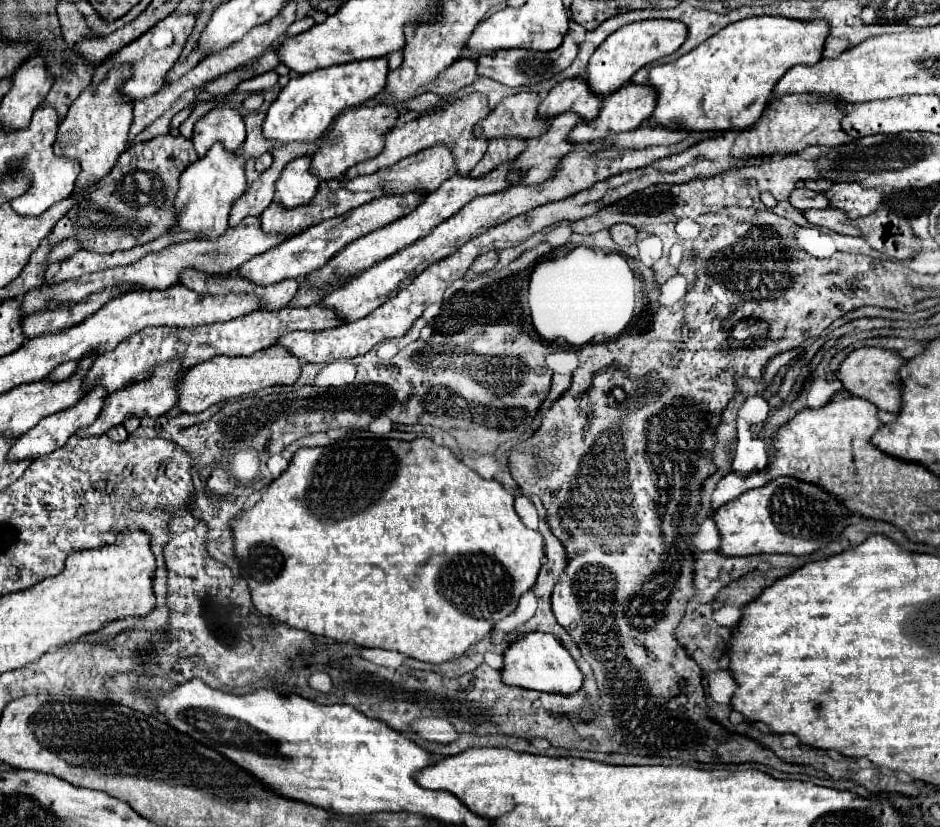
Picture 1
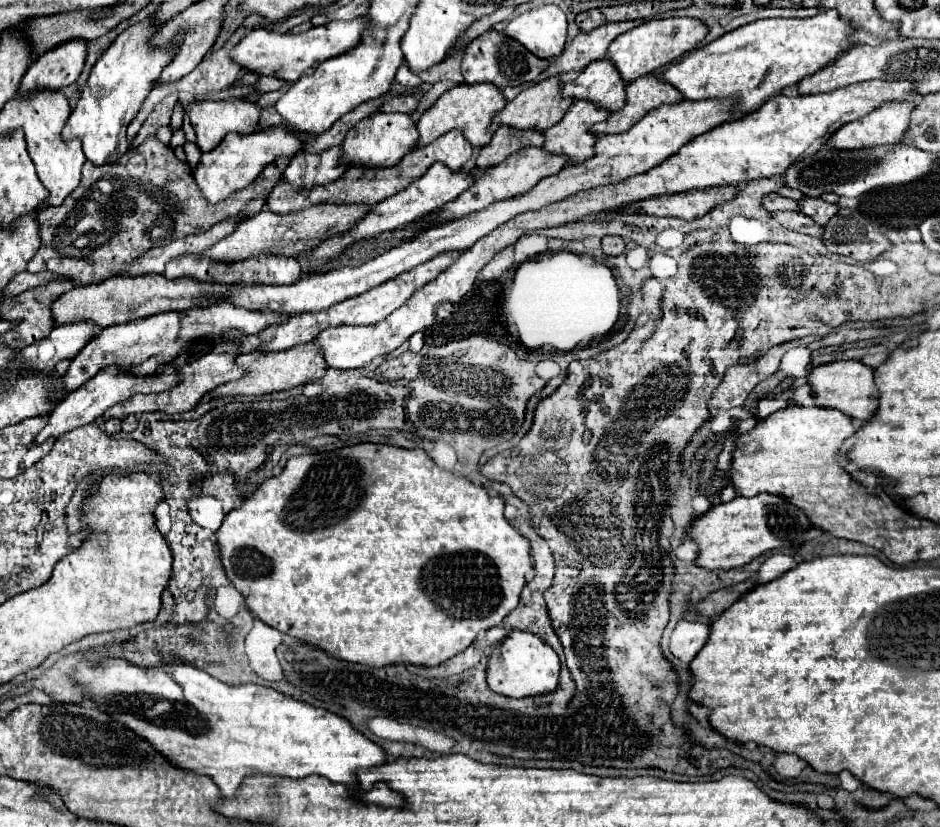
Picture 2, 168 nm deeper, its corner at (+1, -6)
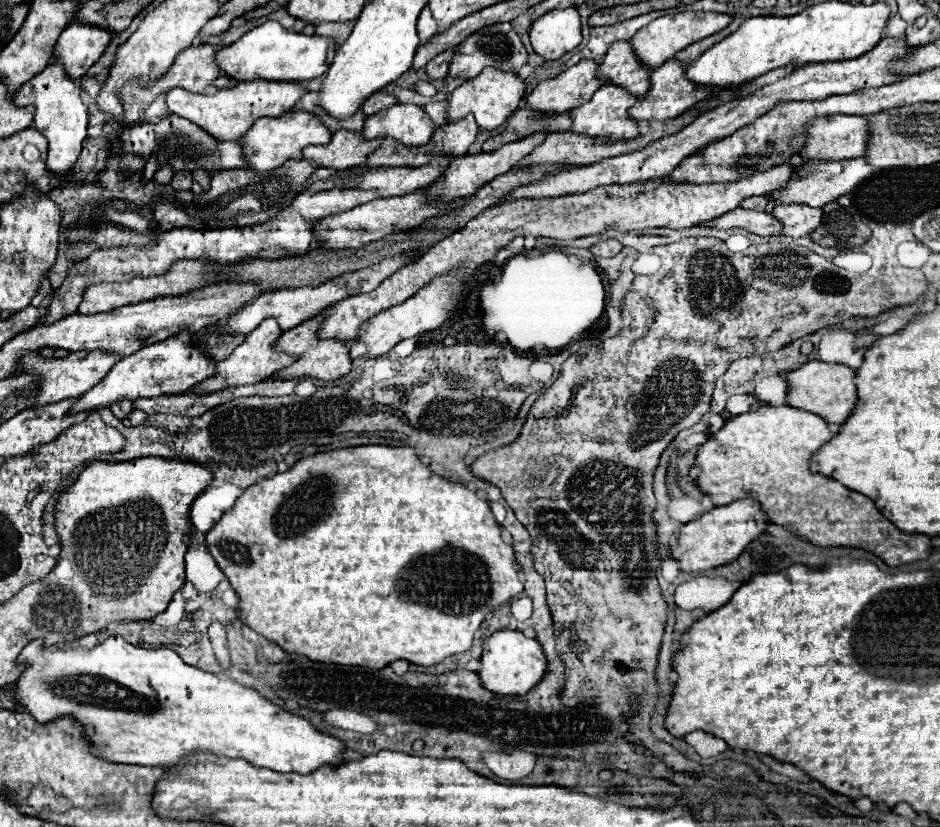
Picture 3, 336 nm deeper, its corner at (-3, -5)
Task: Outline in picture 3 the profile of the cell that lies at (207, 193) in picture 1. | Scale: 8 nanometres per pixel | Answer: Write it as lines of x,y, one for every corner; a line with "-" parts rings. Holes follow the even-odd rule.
290,111
282,117
262,117
258,119
248,133
242,137
242,147
244,155
250,161
250,169
254,171
270,171
276,169
278,165
286,163
288,159
302,159
302,151
308,145
318,145
318,143
330,143
332,133
330,129
322,123
320,117
308,111

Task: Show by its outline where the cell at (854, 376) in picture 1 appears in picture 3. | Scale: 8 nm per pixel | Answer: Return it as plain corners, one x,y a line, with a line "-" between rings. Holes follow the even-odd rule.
808,361
796,371
786,373
788,381
788,393
786,393
786,405
810,411
830,425
840,425
846,421
846,417
852,413
856,405
856,385
854,385
854,371
846,365
830,365
822,361

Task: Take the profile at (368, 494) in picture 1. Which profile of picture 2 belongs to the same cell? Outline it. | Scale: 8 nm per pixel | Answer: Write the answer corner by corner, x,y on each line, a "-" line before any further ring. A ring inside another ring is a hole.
358,444
356,448
342,448
334,452
304,454
304,456
290,458
280,476
268,478
244,502
242,508
232,510
224,518
222,526
218,528
216,540
222,548
222,564
228,580
246,598
246,606
256,618
276,628
278,632
304,640
316,648
322,648
336,658
348,662
360,662
364,666
374,666
374,668
386,664
438,666
440,662
466,650
480,632
502,624
502,620
518,606
520,592
526,584
526,576
530,576
534,570
532,556
530,556
530,540
520,536
520,532
504,518
502,496
490,496
486,488
472,484
464,476
456,476
440,468
422,448
406,450
406,448
384,446
384,444
-
366,448
372,448
372,452
366,452
-
364,458
370,460
364,462
-
368,464
372,464
374,470
372,478
370,478
-
346,478
350,478
352,494
346,492
-
344,496
350,498
348,506
344,504

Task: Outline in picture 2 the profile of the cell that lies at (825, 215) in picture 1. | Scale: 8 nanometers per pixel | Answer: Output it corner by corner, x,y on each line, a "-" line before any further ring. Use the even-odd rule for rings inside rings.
774,212
772,216
784,228
790,228
790,230
796,230
796,232
804,232
804,234
822,238
822,226
814,224
814,220
810,220
810,216
806,216
802,212

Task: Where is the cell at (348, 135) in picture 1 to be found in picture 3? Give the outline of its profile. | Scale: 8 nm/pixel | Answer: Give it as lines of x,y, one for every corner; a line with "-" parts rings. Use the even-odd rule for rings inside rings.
396,103
388,109
378,111
368,117
362,129
364,139
376,137
394,137
398,143
408,147
426,145
434,133
434,121
418,105

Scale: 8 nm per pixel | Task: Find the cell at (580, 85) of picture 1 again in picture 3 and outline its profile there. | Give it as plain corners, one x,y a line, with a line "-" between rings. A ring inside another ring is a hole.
628,41
614,43
604,55
598,71
608,79
608,83
620,85
632,95
644,97
650,89
650,69
640,63

